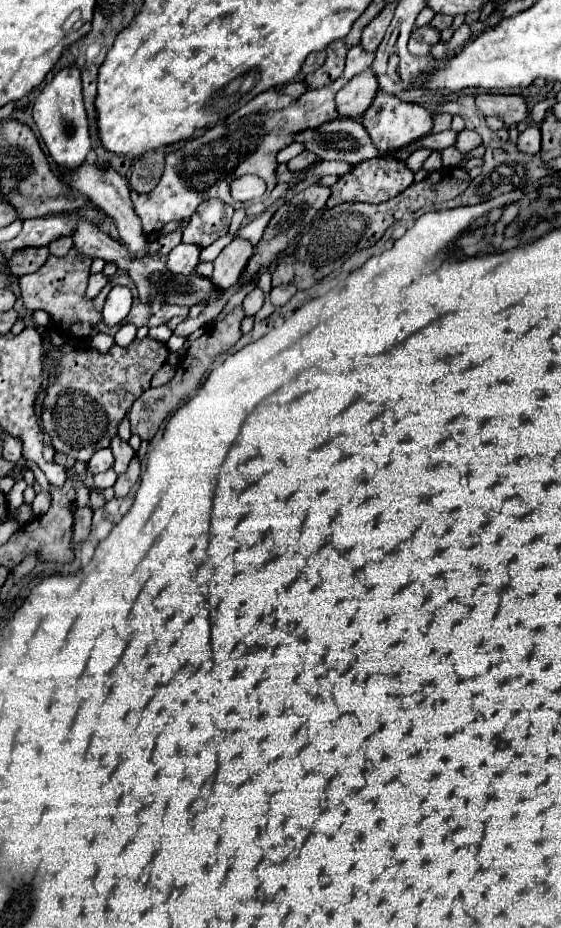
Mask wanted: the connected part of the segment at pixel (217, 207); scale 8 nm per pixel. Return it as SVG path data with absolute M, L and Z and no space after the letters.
M209 198L199 204L197 212L191 216L183 230L183 242L199 244L201 248L225 236L231 224L233 208L217 198Z

